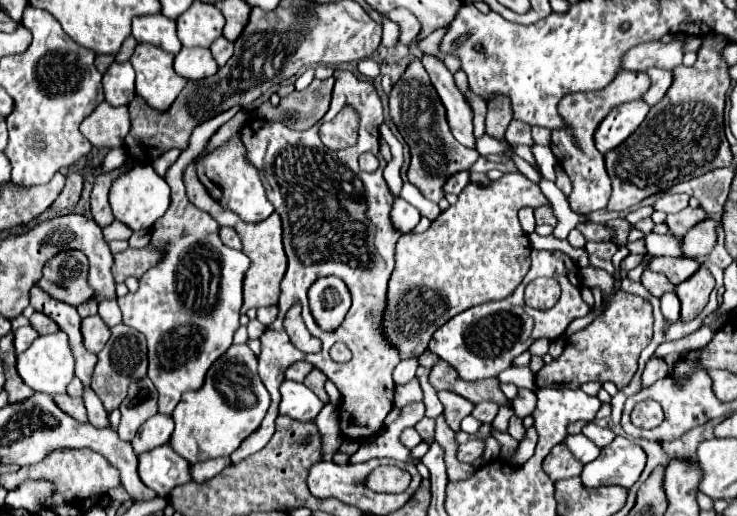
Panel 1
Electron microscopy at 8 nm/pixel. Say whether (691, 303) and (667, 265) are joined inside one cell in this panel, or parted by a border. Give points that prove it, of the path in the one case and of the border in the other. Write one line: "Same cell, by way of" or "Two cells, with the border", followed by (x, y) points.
Two cells, with the border (675, 286), (679, 285), (680, 283), (683, 283), (684, 281), (686, 281), (686, 279), (689, 279), (701, 266)

